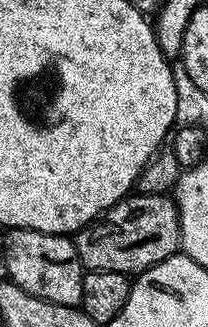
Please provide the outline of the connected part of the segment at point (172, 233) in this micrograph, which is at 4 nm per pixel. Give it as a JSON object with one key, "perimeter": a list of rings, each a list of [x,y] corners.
{"perimeter":[[[169,195],[125,196],[93,223],[76,232],[79,261],[85,271],[110,271],[136,277],[148,267],[178,254],[181,245],[181,224],[176,202]]]}

